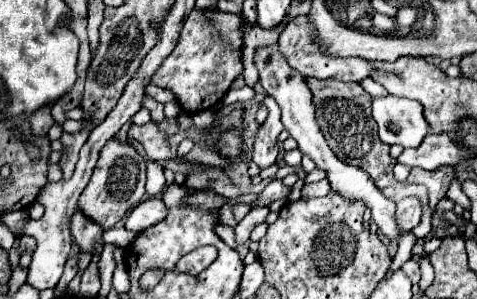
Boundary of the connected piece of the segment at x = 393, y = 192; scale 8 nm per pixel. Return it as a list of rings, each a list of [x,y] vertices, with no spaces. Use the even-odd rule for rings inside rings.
[[[305,78],[305,80],[307,80],[307,86],[311,88],[313,104],[317,106],[315,118],[319,122],[319,128],[321,128],[325,140],[329,142],[331,150],[335,152],[335,156],[351,166],[365,170],[373,178],[373,182],[381,188],[381,192],[393,202],[399,202],[405,196],[417,196],[421,200],[423,213],[419,225],[412,232],[417,239],[424,239],[432,229],[432,212],[428,204],[427,188],[423,188],[421,184],[397,182],[393,178],[395,160],[389,154],[389,146],[383,144],[377,136],[377,124],[371,116],[371,100],[373,98],[357,82],[315,80],[315,78]],[[359,160],[361,160],[361,166],[359,166]]]

